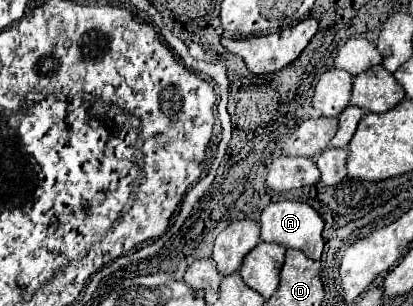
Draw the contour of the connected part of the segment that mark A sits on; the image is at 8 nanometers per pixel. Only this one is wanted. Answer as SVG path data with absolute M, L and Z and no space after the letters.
M294 200L268 204L262 210L260 226L262 226L260 238L264 242L276 242L276 244L282 244L286 248L296 248L296 250L302 250L308 258L320 260L322 248L324 248L324 238L322 238L324 220L320 218L320 214L312 206L308 206L304 202L294 202Z

